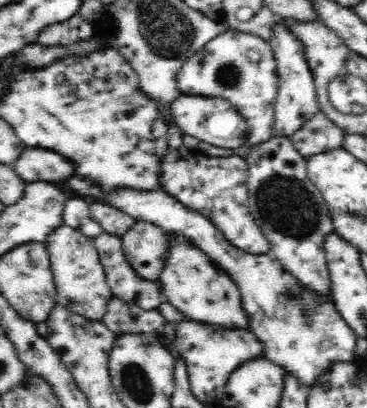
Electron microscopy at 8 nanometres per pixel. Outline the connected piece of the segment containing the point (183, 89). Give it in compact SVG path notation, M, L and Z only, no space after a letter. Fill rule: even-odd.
M229 29L183 61L175 79L181 95L225 99L244 118L250 128L250 136L241 147L233 150L235 155L245 158L254 145L267 141L275 134L275 105L280 80L270 43L262 37ZM253 49L261 54L259 63L252 63L248 59L248 52Z

